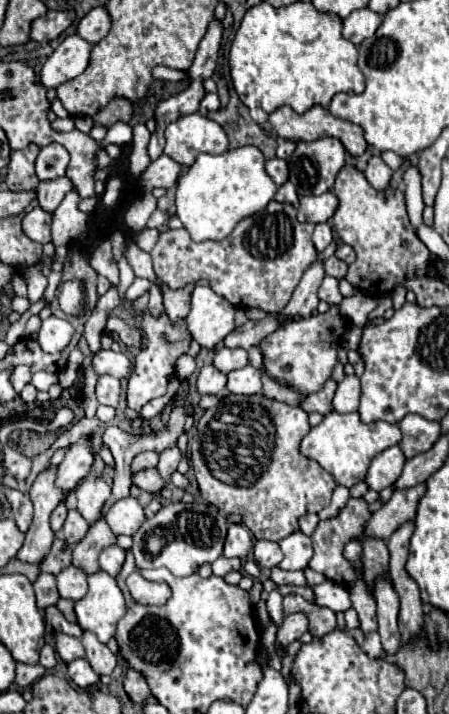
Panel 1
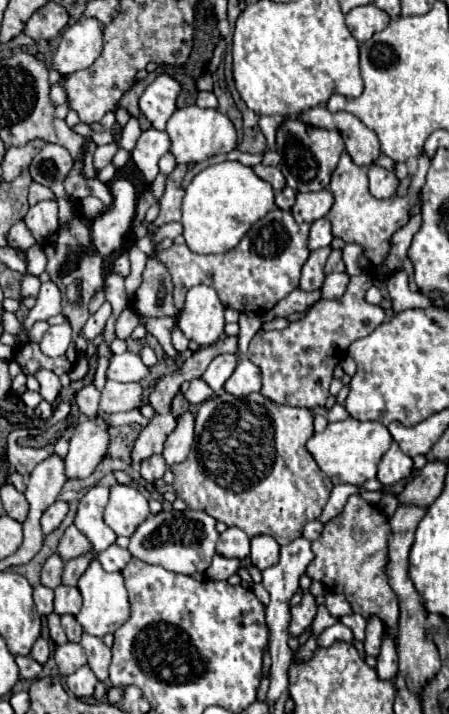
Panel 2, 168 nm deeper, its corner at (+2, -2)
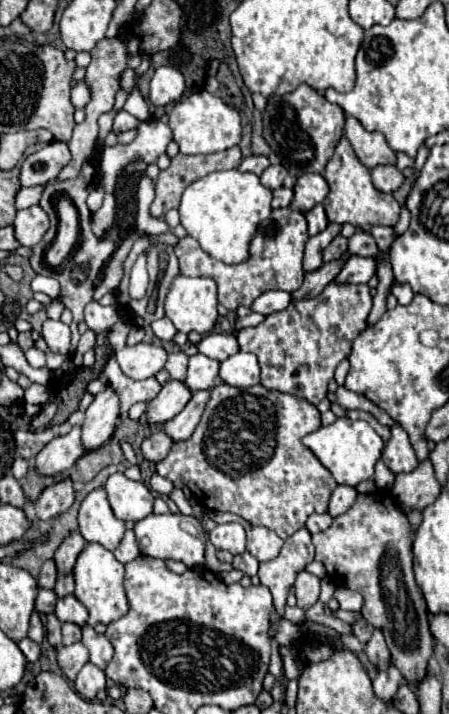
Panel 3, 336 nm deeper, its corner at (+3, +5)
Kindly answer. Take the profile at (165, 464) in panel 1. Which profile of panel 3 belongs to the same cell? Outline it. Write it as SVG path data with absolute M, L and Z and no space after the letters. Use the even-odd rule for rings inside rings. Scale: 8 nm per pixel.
M194 391L192 399L186 403L186 407L164 425L164 431L174 439L174 441L184 441L190 437L190 433L196 429L202 411L210 399L210 391Z

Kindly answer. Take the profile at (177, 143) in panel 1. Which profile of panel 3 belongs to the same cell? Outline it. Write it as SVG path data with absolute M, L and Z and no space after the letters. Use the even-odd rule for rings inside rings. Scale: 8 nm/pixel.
M208 91L192 93L190 97L178 101L170 111L168 125L174 133L174 141L180 145L180 151L186 155L218 153L230 149L240 143L240 133L242 133L238 111Z

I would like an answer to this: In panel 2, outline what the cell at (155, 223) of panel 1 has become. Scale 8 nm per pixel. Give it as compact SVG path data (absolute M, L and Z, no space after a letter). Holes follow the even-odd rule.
M179 164L179 166L167 176L165 194L163 194L163 198L159 200L161 210L159 210L159 216L155 218L153 224L163 226L163 224L169 224L169 222L179 222L179 220L181 220L181 200L183 200L181 182L183 182L185 174L187 174L187 166L185 166L185 164Z

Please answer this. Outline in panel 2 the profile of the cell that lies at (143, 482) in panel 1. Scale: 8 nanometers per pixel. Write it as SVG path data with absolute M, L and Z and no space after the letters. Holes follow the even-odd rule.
M151 456L151 458L147 458L147 460L141 462L139 474L143 476L143 480L155 482L155 480L163 478L165 470L167 470L167 464L163 464L163 458L161 456Z

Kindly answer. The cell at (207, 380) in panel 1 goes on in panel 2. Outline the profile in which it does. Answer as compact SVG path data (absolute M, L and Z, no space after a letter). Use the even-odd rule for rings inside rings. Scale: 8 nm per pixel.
M195 378L191 380L191 386L189 390L185 392L185 398L191 402L191 404L203 404L205 400L209 400L213 396L213 388L203 380L203 378Z

